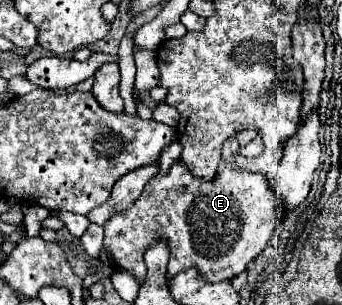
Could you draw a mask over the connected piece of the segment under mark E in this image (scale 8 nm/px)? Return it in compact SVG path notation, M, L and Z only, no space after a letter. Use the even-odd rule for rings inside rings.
M260 135L248 144L240 144L236 136L230 136L228 142L224 142L222 162L212 180L194 176L184 162L176 160L168 174L148 182L130 208L112 214L104 224L104 246L112 252L114 264L132 270L142 284L146 276L144 250L164 236L170 242L168 280L192 266L198 268L208 282L230 280L244 272L266 248L278 220L284 216L282 202L266 176L236 166L236 154L246 156L252 146L262 143Z

